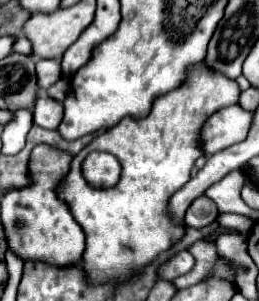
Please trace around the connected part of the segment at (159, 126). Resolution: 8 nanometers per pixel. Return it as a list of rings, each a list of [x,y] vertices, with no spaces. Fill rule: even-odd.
[[[205,62],[193,64],[187,70],[189,74],[181,86],[159,96],[147,118],[125,118],[119,126],[113,126],[89,142],[73,158],[67,180],[57,188],[85,232],[87,248],[83,262],[91,282],[117,278],[121,284],[183,236],[185,224],[173,224],[167,216],[167,198],[189,182],[195,160],[203,156],[197,148],[197,134],[203,122],[213,112],[237,104],[241,94],[235,80],[211,70]],[[95,150],[109,152],[121,162],[121,178],[111,188],[93,188],[83,178],[81,164],[85,156]]]

